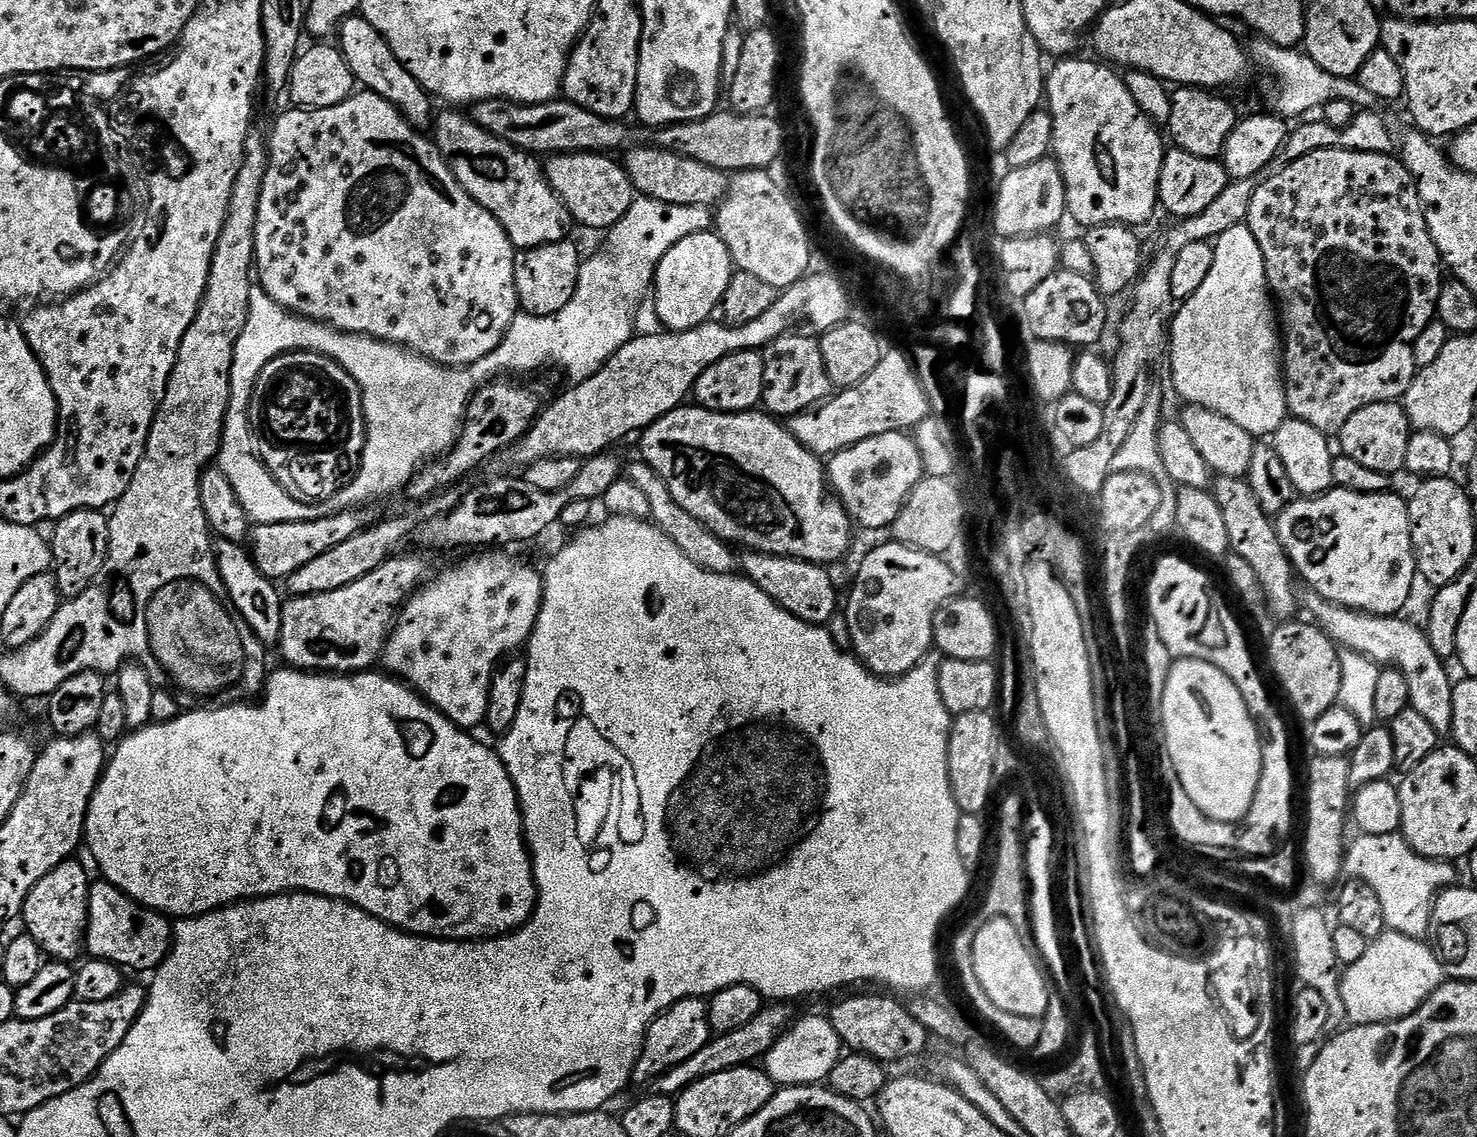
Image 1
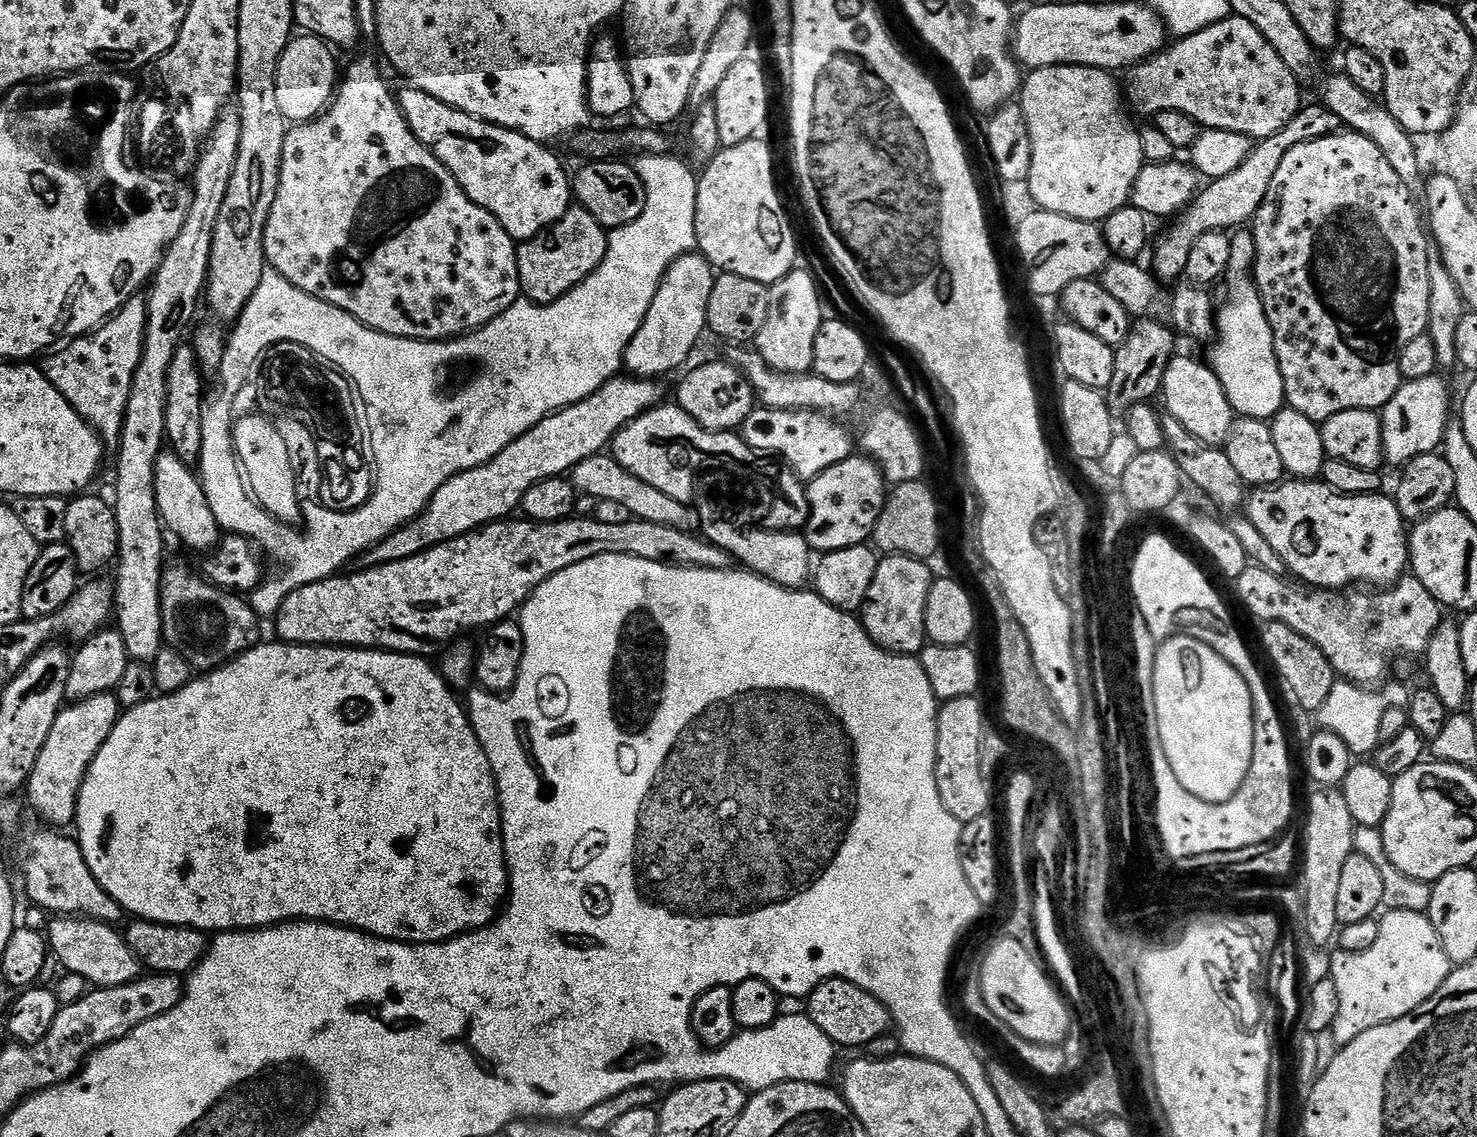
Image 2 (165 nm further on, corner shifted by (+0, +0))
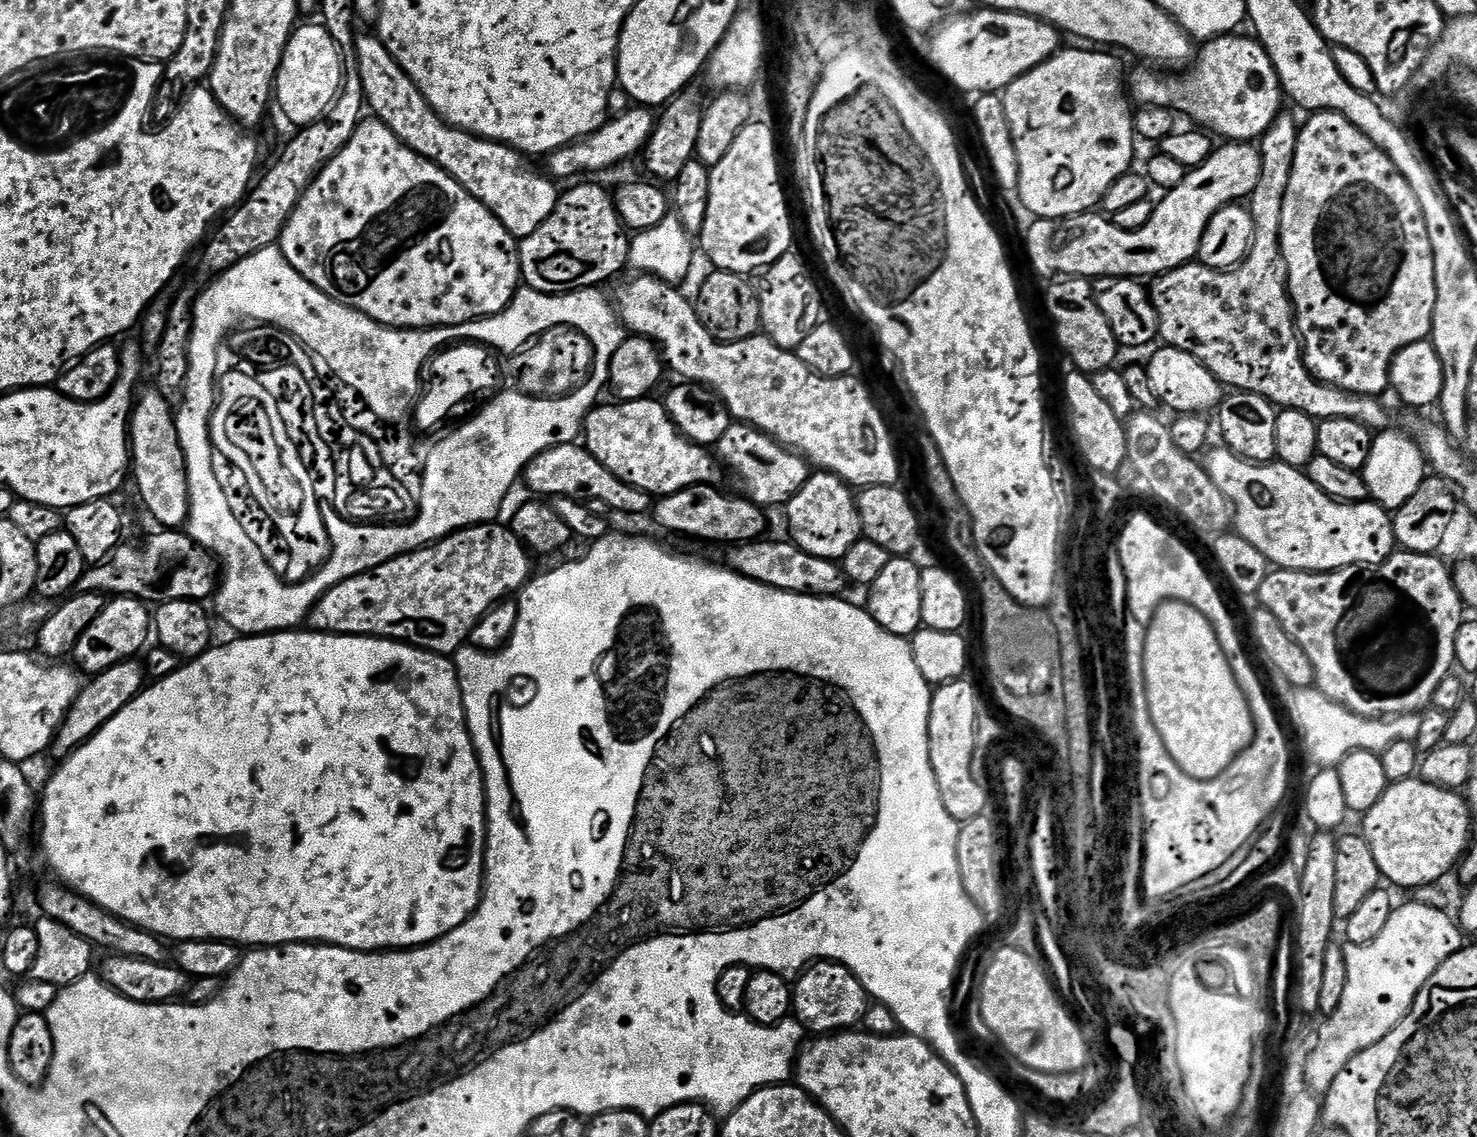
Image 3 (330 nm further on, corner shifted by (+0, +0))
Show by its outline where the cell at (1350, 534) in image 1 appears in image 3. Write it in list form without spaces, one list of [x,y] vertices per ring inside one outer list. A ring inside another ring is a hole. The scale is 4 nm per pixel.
[[[1227,446],[1219,447],[1213,447],[1207,453],[1206,467],[1210,478],[1214,478],[1214,486],[1218,486],[1218,490],[1222,490],[1232,503],[1235,531],[1246,542],[1256,546],[1269,565],[1289,572],[1337,572],[1340,568],[1380,564],[1397,551],[1392,516],[1388,509],[1375,502],[1342,504],[1322,494],[1322,490],[1310,482],[1307,471],[1279,462],[1254,464],[1233,454]]]

